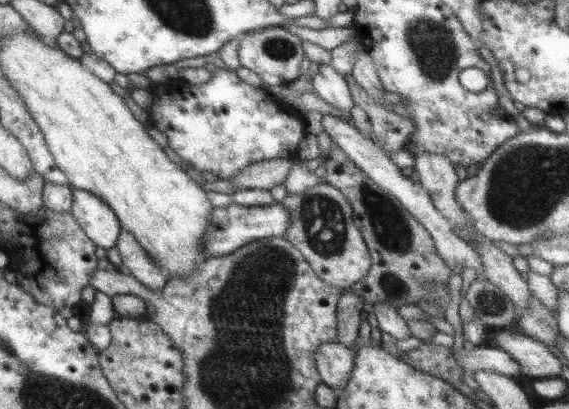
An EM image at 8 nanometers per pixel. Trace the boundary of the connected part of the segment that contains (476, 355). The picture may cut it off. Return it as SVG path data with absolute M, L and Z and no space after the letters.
M485 343L478 344L470 351L464 349L450 349L454 360L464 372L473 374L476 370L491 371L496 374L512 378L522 376L522 368L516 364L516 360L510 354L506 354L500 348L489 346Z

